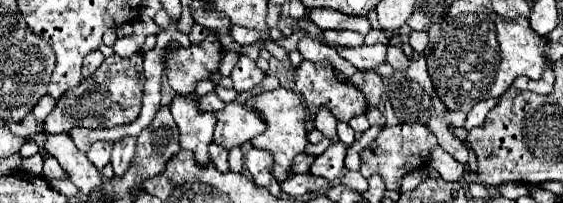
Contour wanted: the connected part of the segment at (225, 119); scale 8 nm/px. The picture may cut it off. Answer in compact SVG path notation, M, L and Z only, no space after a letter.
M255 91L241 93L233 103L227 103L223 111L217 111L217 125L215 125L215 143L223 149L231 151L233 147L241 147L243 143L251 141L255 135L263 133L265 125L251 113L251 109L243 109L243 101L253 97Z

